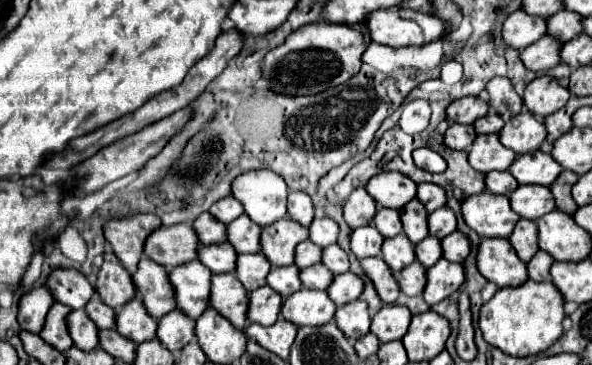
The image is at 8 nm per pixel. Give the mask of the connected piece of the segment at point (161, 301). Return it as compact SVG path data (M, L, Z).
M147 255L141 257L139 269L133 275L133 283L139 293L143 293L143 303L155 319L161 319L161 315L167 315L167 311L177 309L173 285L169 283L169 271L149 259Z

